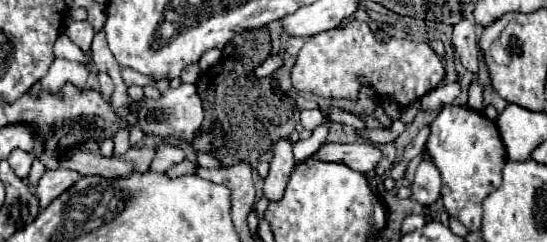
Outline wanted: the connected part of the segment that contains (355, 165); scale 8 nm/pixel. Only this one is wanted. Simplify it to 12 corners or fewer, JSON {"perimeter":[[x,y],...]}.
{"perimeter":[[323,144],[321,160],[345,162],[363,174],[377,168],[375,144]]}

